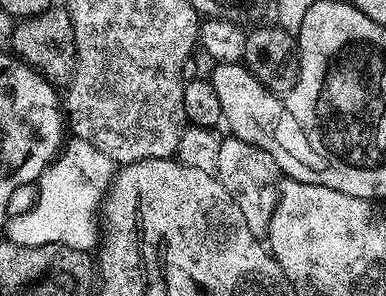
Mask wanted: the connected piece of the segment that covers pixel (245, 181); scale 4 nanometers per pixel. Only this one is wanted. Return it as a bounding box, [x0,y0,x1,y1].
[215,135,282,238]

